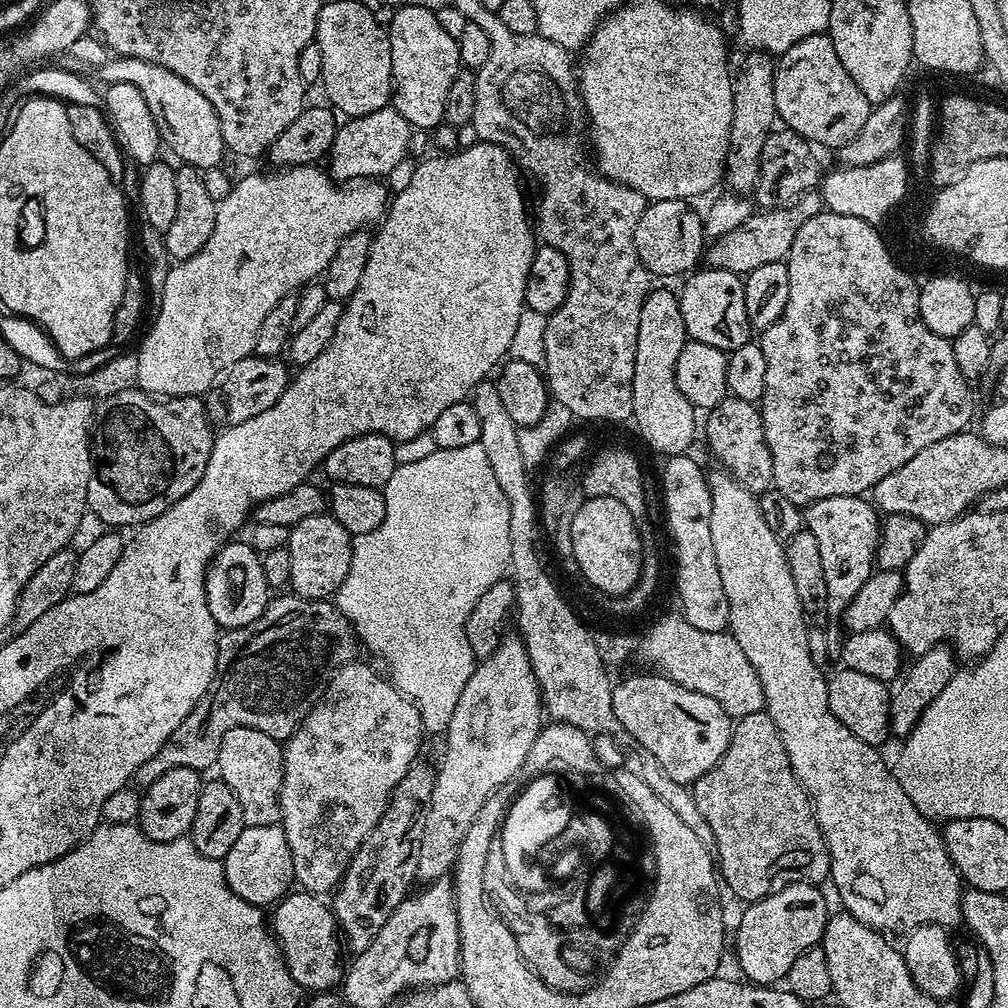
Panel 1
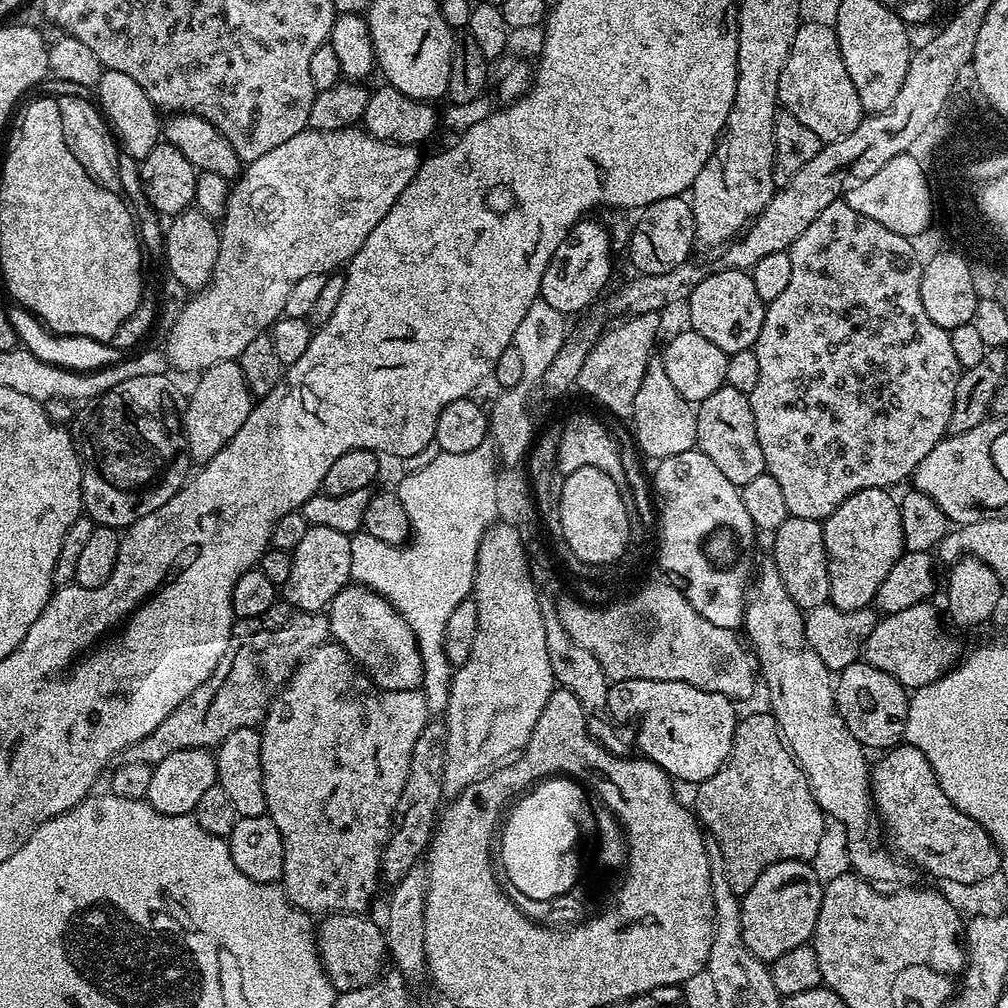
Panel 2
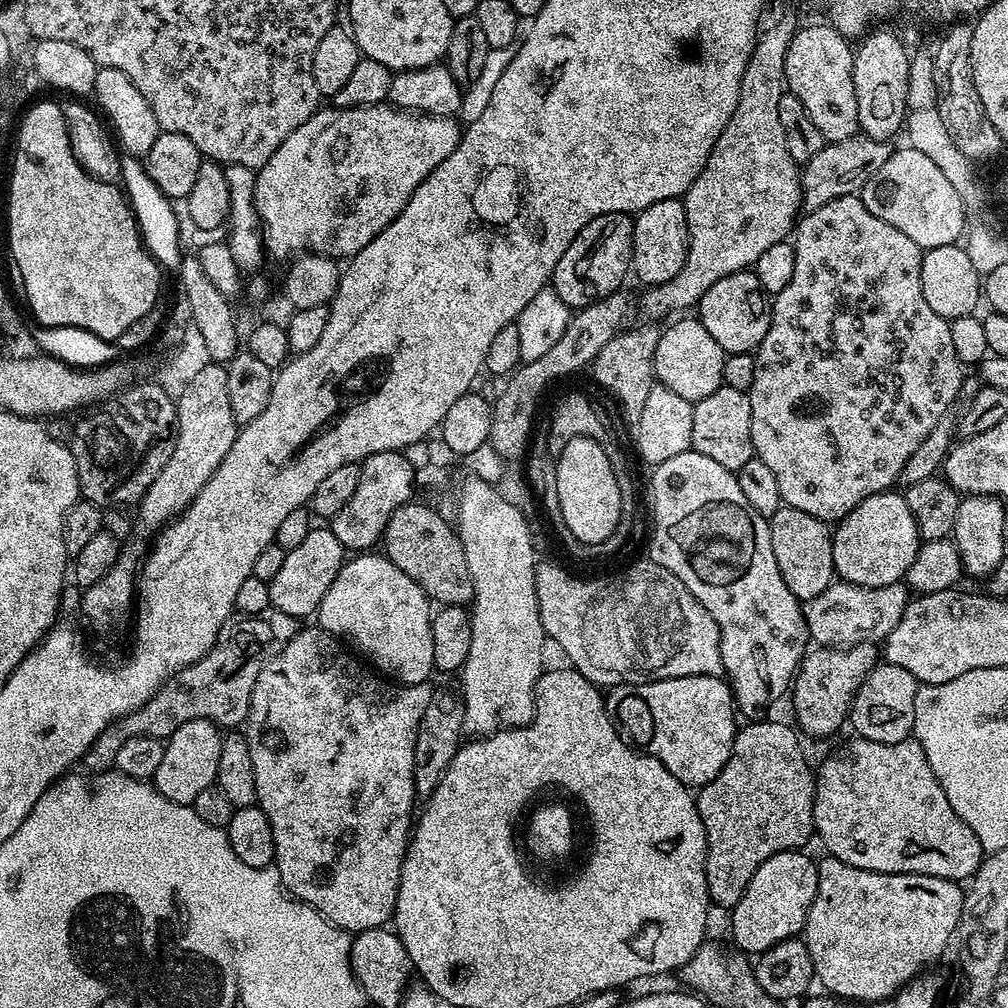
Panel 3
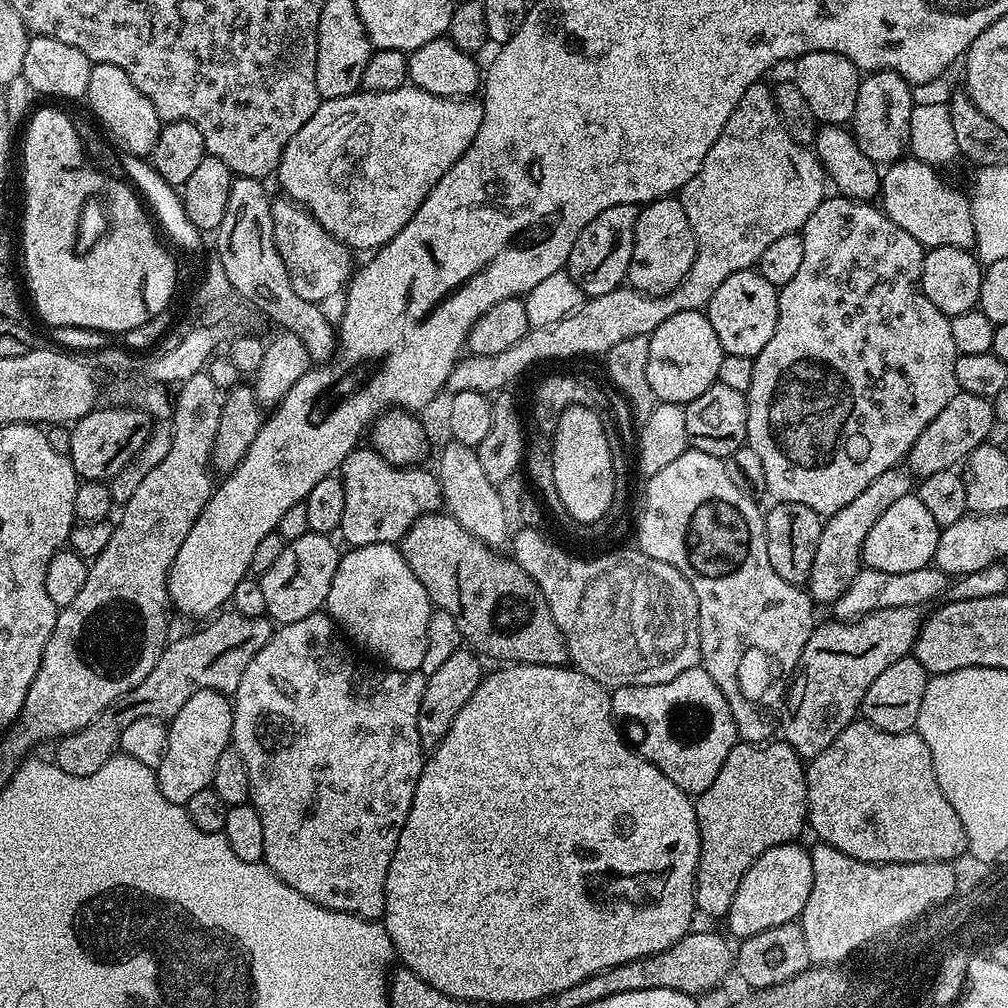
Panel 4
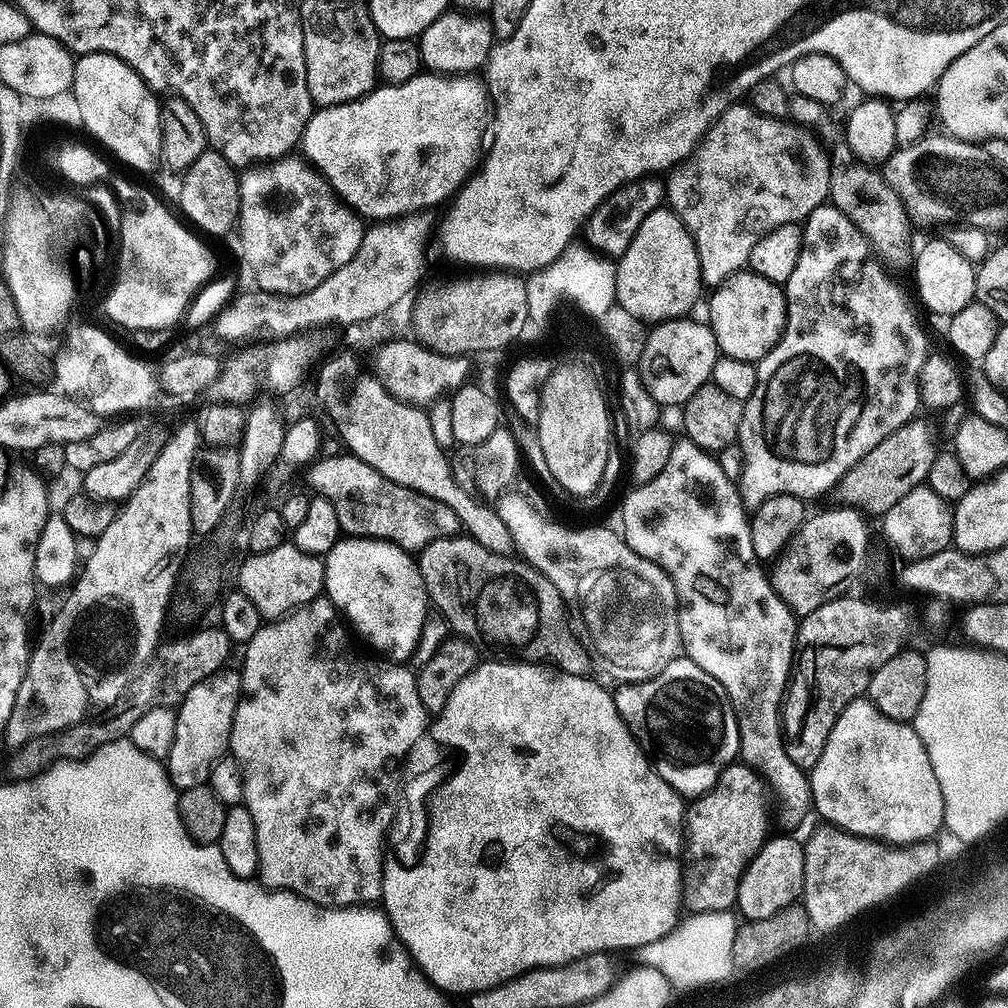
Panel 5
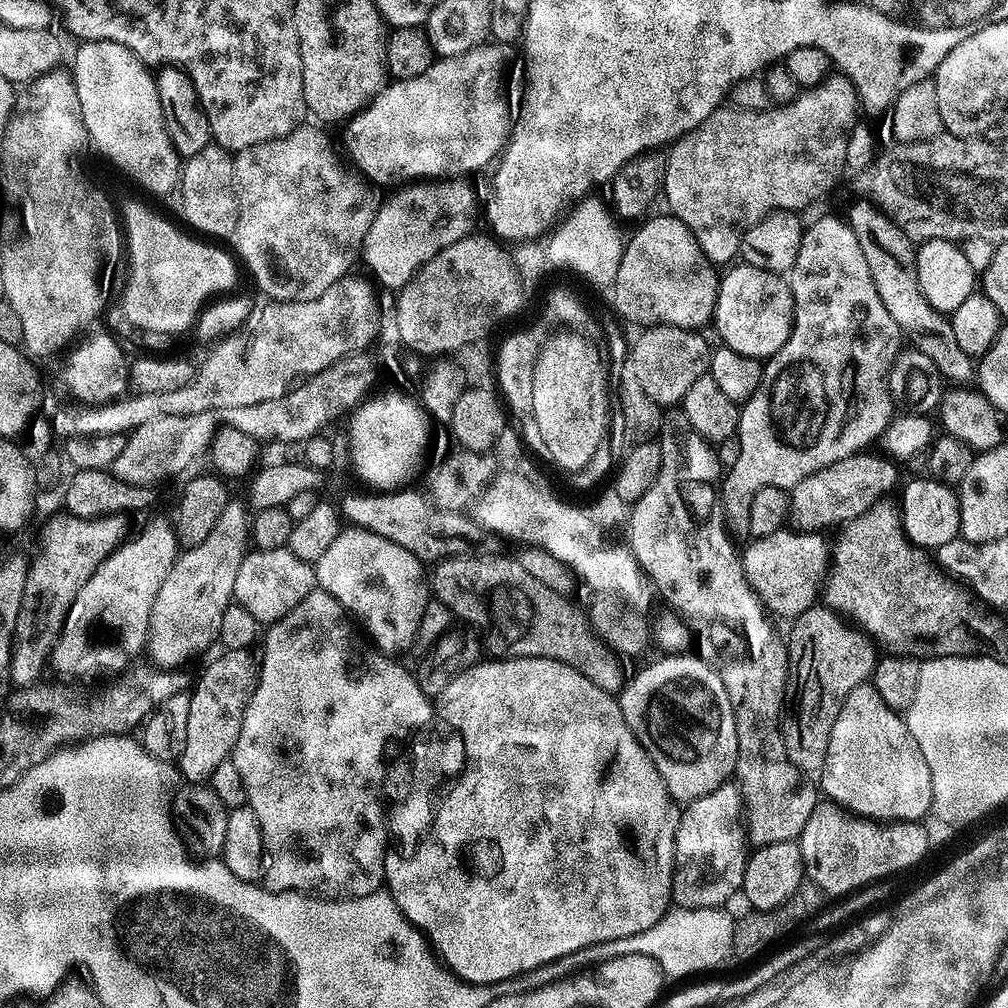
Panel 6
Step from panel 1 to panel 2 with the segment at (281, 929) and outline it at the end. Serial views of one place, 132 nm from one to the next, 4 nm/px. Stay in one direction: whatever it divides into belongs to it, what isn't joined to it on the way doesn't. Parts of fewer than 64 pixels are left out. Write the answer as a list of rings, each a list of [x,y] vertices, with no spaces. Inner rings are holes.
[[[334,912],[323,917],[318,924],[318,951],[320,961],[324,967],[324,973],[330,978],[332,987],[337,993],[349,992],[355,988],[361,988],[372,983],[385,971],[386,957],[388,956],[388,943],[384,941],[384,929],[378,923],[367,920],[369,917],[354,912]]]

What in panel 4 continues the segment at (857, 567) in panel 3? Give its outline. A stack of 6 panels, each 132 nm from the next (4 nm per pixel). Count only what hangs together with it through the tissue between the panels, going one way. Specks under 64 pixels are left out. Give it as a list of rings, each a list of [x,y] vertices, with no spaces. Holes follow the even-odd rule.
[[[909,494],[899,498],[867,534],[863,548],[863,567],[882,570],[886,574],[906,574],[906,570],[927,568],[935,561],[941,531],[930,510],[922,506],[919,495]]]

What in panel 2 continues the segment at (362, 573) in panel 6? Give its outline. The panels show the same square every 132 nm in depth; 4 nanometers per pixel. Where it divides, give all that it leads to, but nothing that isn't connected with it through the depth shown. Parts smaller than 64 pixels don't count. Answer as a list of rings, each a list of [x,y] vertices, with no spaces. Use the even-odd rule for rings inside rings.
[[[349,583],[326,609],[328,631],[342,645],[368,677],[385,690],[419,689],[424,683],[424,663],[414,638],[414,630],[386,598],[359,584]]]

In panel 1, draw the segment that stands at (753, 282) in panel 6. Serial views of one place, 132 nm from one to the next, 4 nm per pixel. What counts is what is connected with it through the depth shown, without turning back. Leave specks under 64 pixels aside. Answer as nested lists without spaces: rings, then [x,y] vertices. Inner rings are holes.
[[[704,266],[693,271],[684,282],[684,289],[679,289],[678,295],[682,322],[686,322],[686,330],[691,339],[706,342],[706,346],[714,346],[727,353],[749,343],[746,294],[743,279],[739,275],[731,273],[730,270]]]

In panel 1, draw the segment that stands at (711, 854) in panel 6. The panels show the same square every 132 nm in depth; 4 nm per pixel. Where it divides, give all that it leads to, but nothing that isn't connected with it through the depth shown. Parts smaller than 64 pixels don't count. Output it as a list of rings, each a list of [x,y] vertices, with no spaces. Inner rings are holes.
[[[767,711],[746,714],[733,723],[726,754],[722,754],[720,761],[709,772],[702,774],[691,789],[694,802],[698,802],[698,810],[702,810],[706,822],[710,822],[710,830],[714,830],[714,841],[717,843],[714,860],[718,865],[719,879],[723,887],[727,891],[729,888],[738,899],[755,902],[767,896],[773,891],[772,879],[779,872],[805,872],[808,875],[805,877],[812,882],[829,879],[832,860],[812,810],[812,801],[790,766],[786,746],[782,746],[782,738]]]

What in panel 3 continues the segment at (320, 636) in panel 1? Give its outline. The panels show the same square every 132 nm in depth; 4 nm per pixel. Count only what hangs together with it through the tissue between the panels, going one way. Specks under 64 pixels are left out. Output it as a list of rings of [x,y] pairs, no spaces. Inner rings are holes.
[[[275,610],[263,612],[261,616],[237,615],[229,618],[222,626],[216,644],[202,659],[183,668],[173,679],[165,680],[160,689],[138,710],[98,734],[82,758],[83,767],[88,767],[92,774],[109,771],[115,765],[118,750],[126,738],[167,738],[174,734],[174,730],[178,730],[178,726],[191,720],[209,719],[224,730],[243,725],[248,718],[254,682],[262,666],[278,655],[288,645],[288,641],[296,636],[297,631],[297,617]]]

